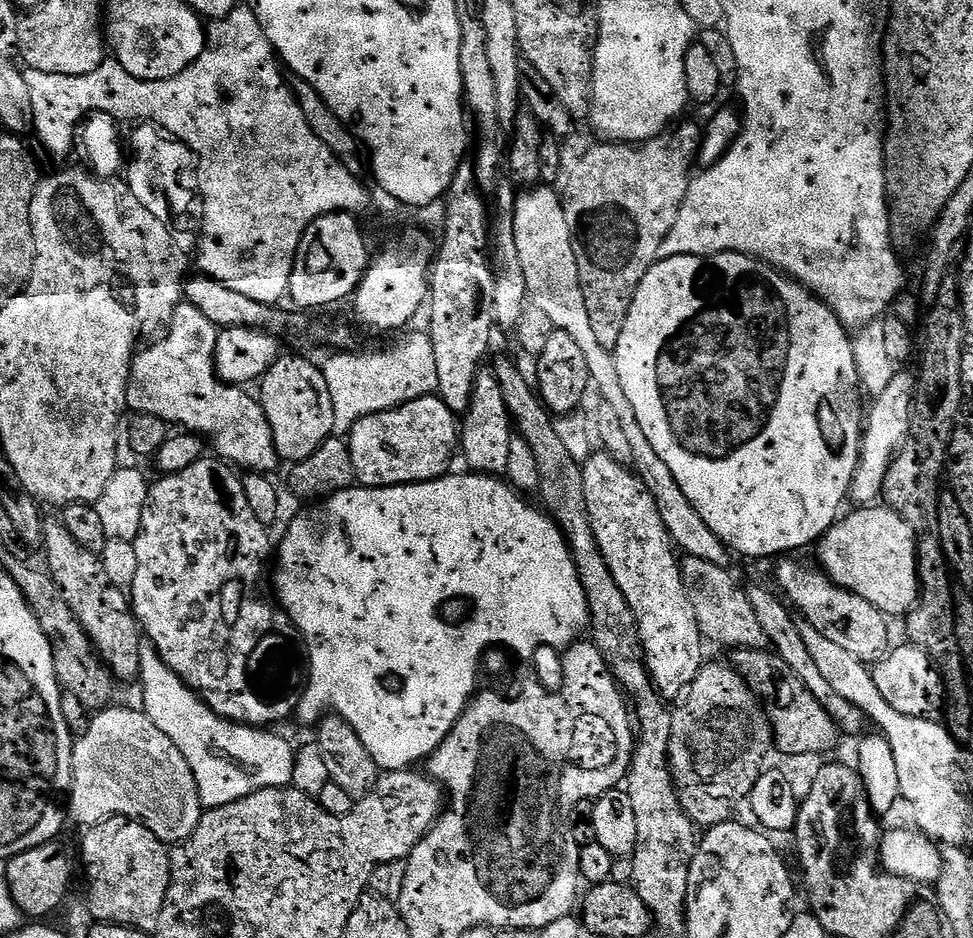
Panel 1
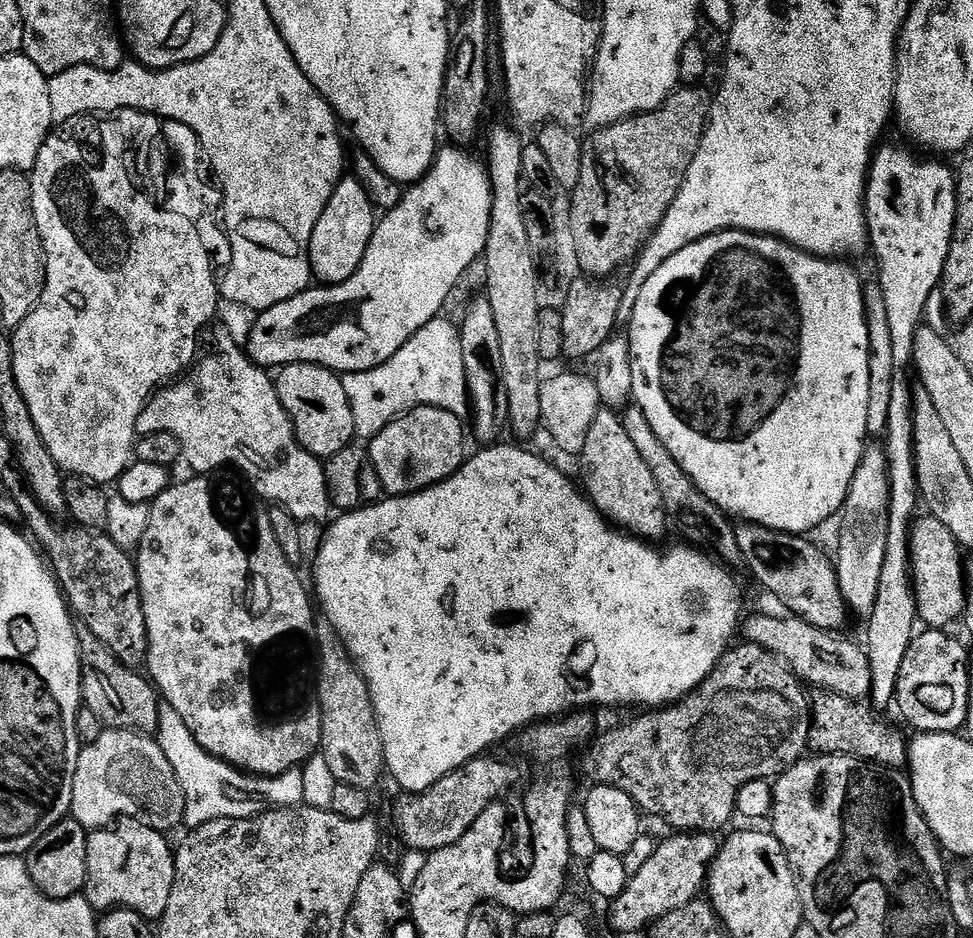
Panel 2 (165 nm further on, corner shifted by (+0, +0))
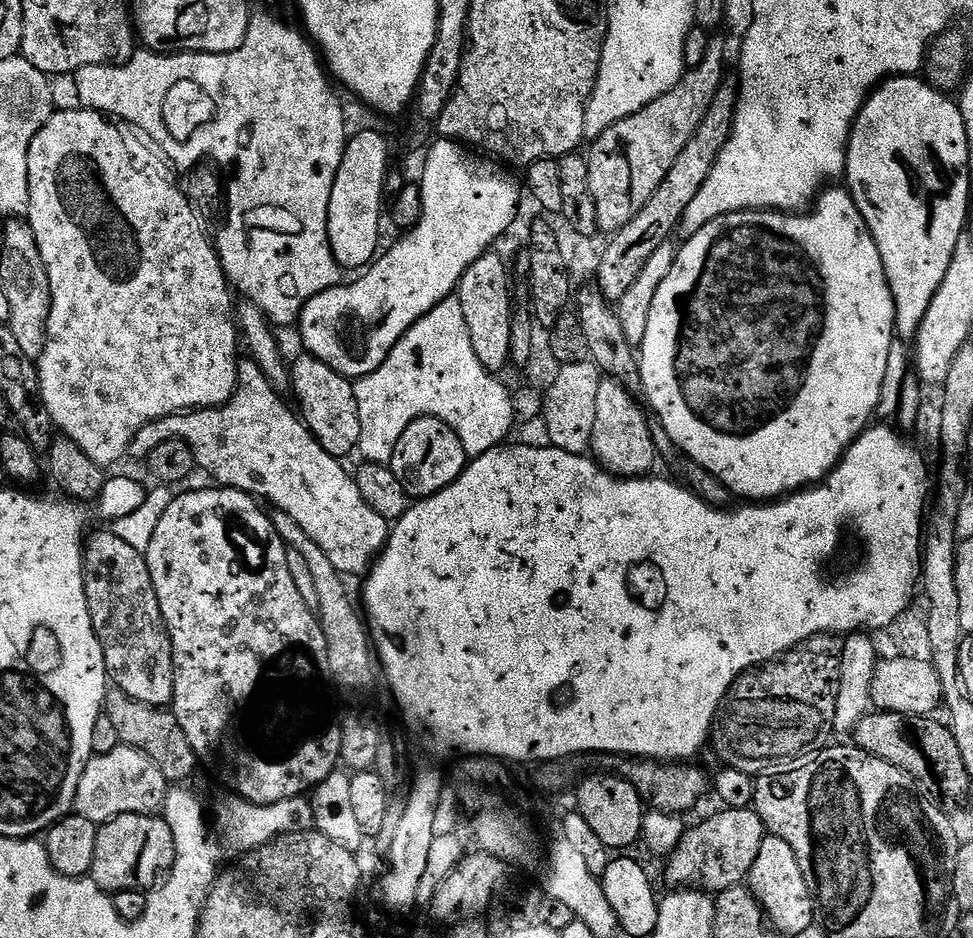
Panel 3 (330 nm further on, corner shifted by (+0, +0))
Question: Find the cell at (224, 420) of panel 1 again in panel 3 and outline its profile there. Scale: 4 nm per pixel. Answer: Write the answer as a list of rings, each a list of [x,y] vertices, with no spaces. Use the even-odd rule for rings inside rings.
[[[250,358],[239,361],[236,377],[236,393],[217,408],[198,408],[186,412],[177,412],[161,420],[150,422],[134,434],[128,447],[131,459],[147,461],[150,450],[162,446],[162,442],[181,440],[190,446],[197,465],[205,468],[213,476],[217,485],[225,488],[236,488],[253,497],[265,496],[273,505],[273,509],[290,514],[322,550],[326,550],[326,558],[334,562],[334,566],[345,577],[363,577],[369,571],[379,551],[388,541],[389,521],[377,514],[371,506],[366,506],[366,498],[362,498],[362,490],[358,490],[353,473],[343,468],[341,461],[335,456],[326,454],[322,446],[314,438],[308,425],[295,411],[288,409],[281,393],[262,374],[262,370]]]

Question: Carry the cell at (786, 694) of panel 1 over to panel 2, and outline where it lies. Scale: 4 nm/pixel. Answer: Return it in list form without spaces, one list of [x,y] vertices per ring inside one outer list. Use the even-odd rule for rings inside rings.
[[[837,692],[815,693],[812,705],[812,729],[808,739],[811,751],[825,756],[851,756],[865,762],[879,762],[885,768],[903,769],[908,762],[909,737],[887,724],[867,703],[852,700]]]

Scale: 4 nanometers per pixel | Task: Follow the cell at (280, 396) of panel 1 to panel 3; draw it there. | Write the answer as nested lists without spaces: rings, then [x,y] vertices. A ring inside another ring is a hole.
[[[300,354],[290,364],[290,388],[296,391],[296,400],[300,403],[299,415],[326,454],[345,458],[359,449],[362,422],[358,418],[356,389],[349,377],[338,374],[316,356]]]

